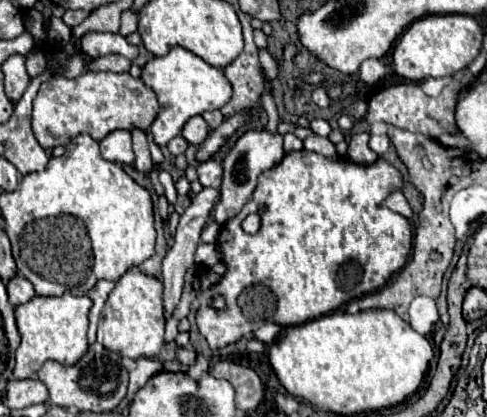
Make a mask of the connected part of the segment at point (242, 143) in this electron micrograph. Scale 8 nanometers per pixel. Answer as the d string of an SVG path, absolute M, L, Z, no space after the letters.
M248 129L244 135L240 135L224 157L224 181L220 187L220 199L214 207L214 221L218 225L224 225L230 217L238 215L240 209L252 199L258 175L280 163L282 157L282 135L270 133L268 129Z

